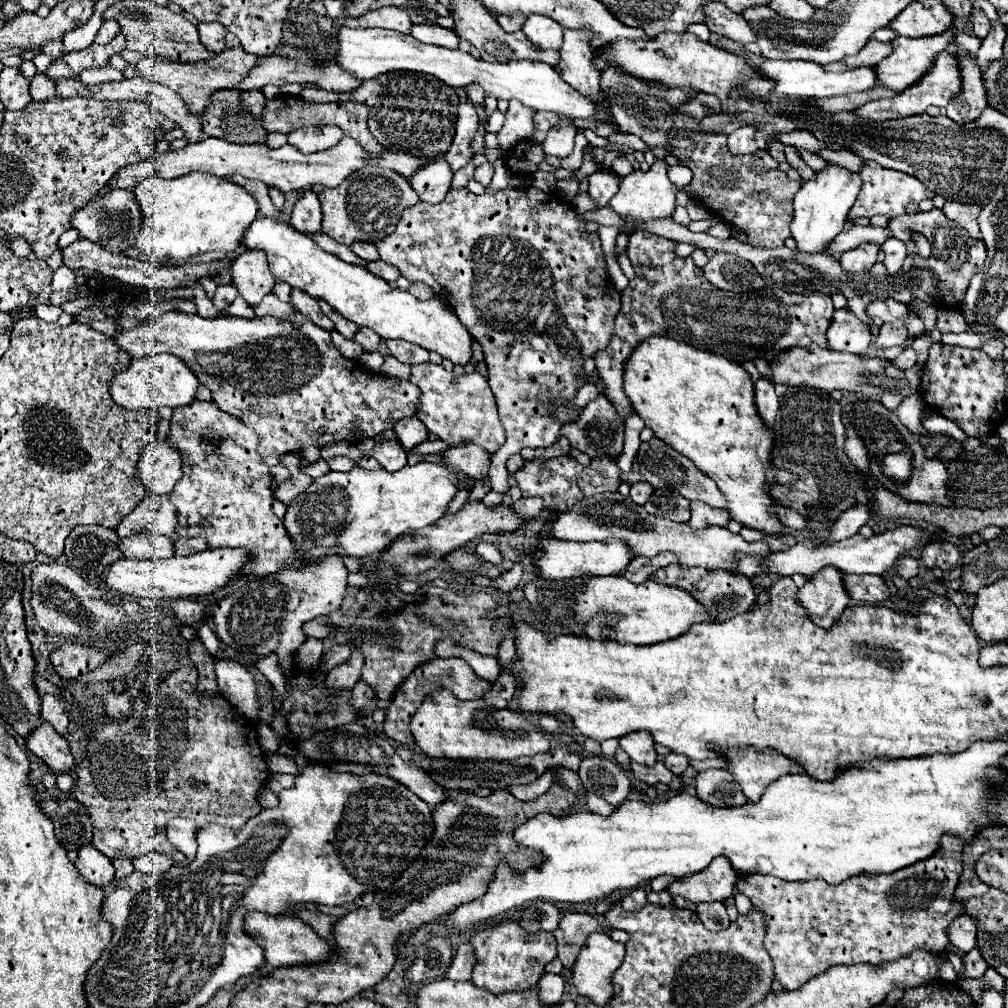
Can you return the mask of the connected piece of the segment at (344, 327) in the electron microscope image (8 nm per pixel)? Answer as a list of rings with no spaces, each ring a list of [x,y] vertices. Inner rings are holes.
[[[320,302],[320,306],[322,306],[322,310],[326,312],[326,316],[334,322],[334,328],[336,328],[344,338],[354,340],[354,336],[356,336],[356,332],[360,330],[360,326],[356,326],[356,324],[352,324],[352,322],[348,322],[348,320],[344,320],[344,318],[334,310],[334,308],[328,308],[328,304]]]

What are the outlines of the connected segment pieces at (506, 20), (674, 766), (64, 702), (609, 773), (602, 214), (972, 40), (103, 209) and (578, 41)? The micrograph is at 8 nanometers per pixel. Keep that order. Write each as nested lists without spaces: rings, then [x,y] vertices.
[[[496,14],[494,18],[500,22],[500,26],[502,26],[506,32],[516,32],[516,30],[520,30],[522,24],[524,24],[524,20],[526,20],[526,16],[520,16],[520,14],[516,14],[516,16]]]
[[[668,752],[668,754],[664,756],[664,764],[666,764],[666,768],[668,768],[668,770],[672,770],[674,774],[682,774],[682,772],[688,768],[690,758],[688,758],[688,756],[684,756],[684,754]]]
[[[64,690],[64,698],[62,700],[56,700],[54,696],[44,696],[42,698],[42,718],[46,722],[52,724],[52,728],[58,732],[58,734],[64,734],[66,728],[68,728],[68,706],[70,706],[70,700],[72,700],[72,694],[68,690]]]
[[[588,756],[580,764],[580,780],[586,792],[604,798],[612,806],[620,806],[630,794],[630,778],[622,766],[604,756]]]
[[[610,206],[592,210],[592,212],[584,212],[582,218],[584,218],[584,222],[598,222],[598,224],[606,224],[606,226],[622,226],[622,224],[624,224],[624,222],[620,220],[620,216],[616,216],[616,214],[612,212]]]
[[[950,27],[949,30],[957,36],[956,41],[958,41],[959,44],[958,48],[976,54],[982,44],[982,40],[976,36],[970,36],[968,34],[965,35],[963,32],[958,31],[954,27]]]
[[[110,190],[106,196],[96,196],[88,206],[80,208],[72,216],[72,226],[80,232],[82,238],[88,238],[110,252],[122,252],[132,244],[140,230],[142,214],[136,214],[134,194],[120,194],[120,190]]]
[[[564,28],[564,44],[556,72],[584,96],[590,96],[592,100],[600,98],[600,72],[592,66],[588,32]]]

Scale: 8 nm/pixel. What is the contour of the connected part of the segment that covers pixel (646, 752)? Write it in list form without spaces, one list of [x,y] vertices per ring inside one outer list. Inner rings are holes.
[[[632,732],[624,738],[620,738],[620,748],[630,756],[632,762],[652,766],[656,762],[656,750],[654,740],[648,736],[648,732]]]

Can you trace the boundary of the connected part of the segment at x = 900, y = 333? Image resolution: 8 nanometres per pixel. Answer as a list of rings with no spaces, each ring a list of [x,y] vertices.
[[[894,322],[894,324],[882,324],[882,326],[880,326],[880,332],[874,336],[872,348],[874,348],[874,350],[886,350],[886,348],[904,344],[906,338],[908,338],[906,328],[904,328],[900,322]]]

